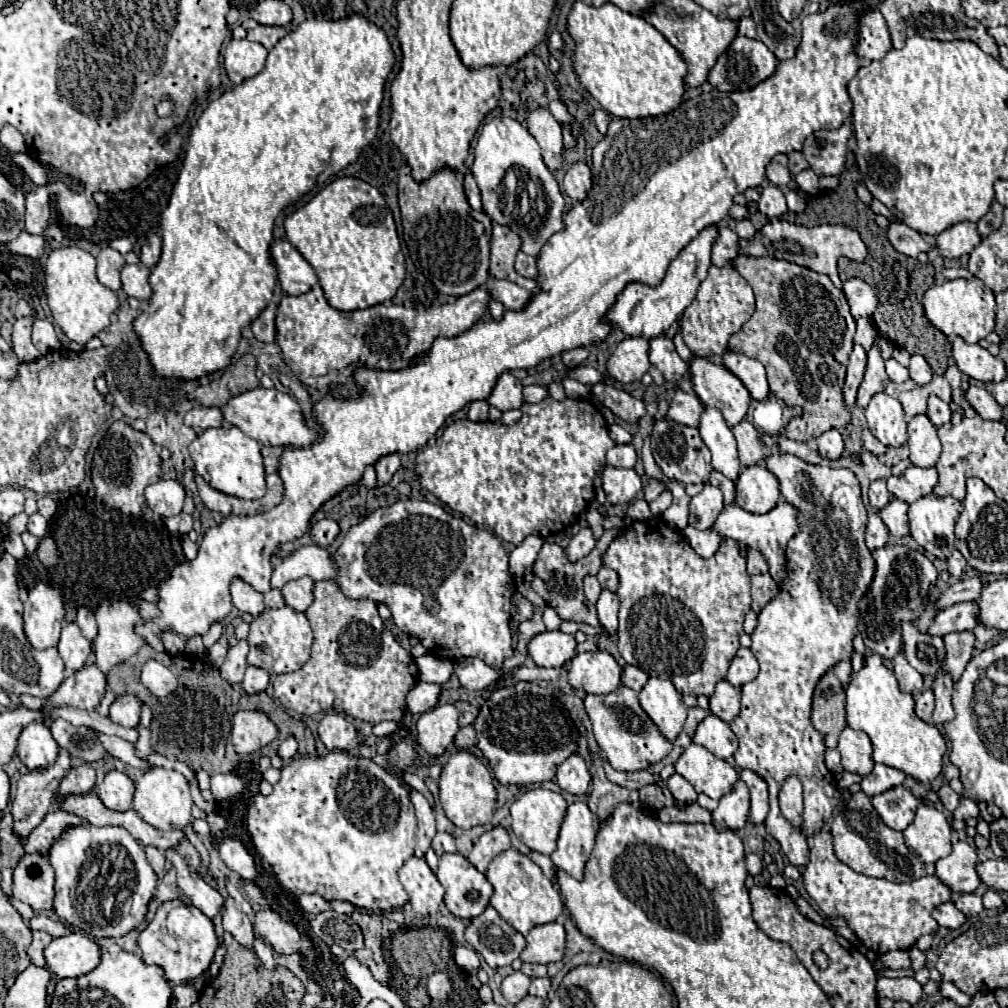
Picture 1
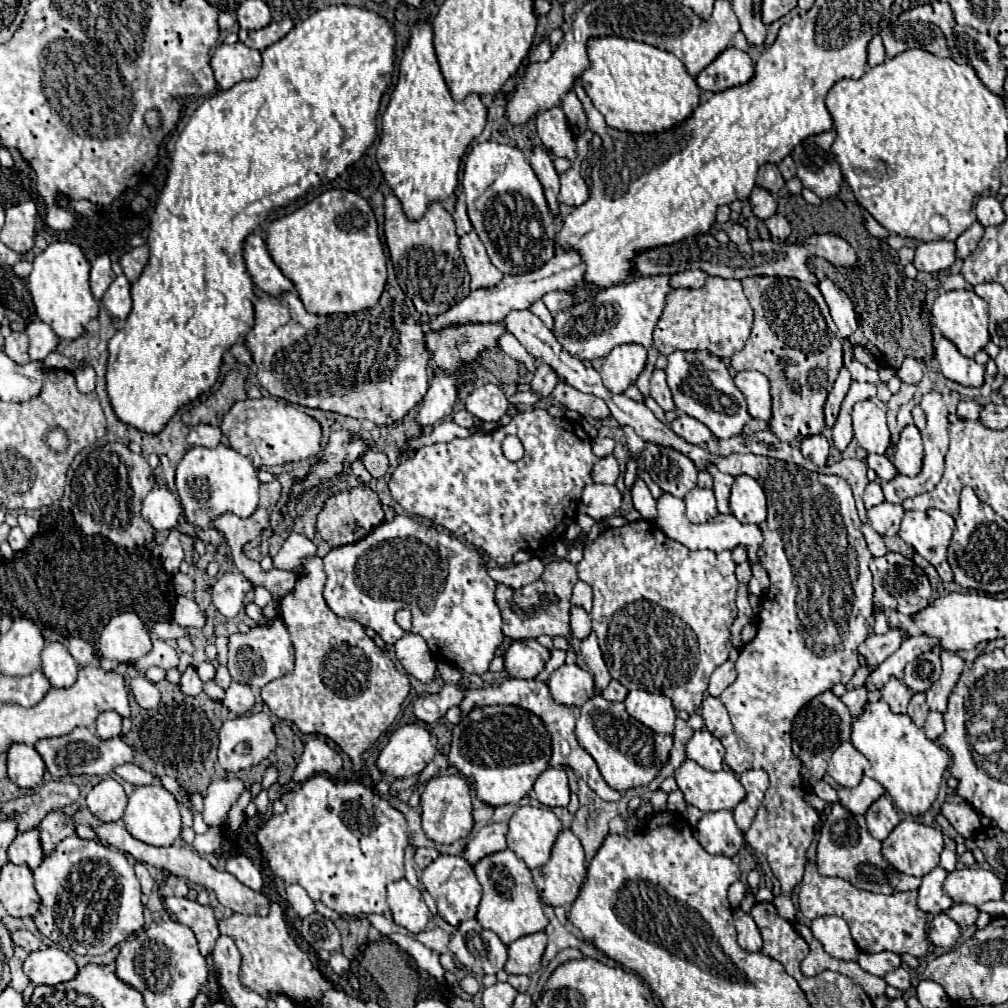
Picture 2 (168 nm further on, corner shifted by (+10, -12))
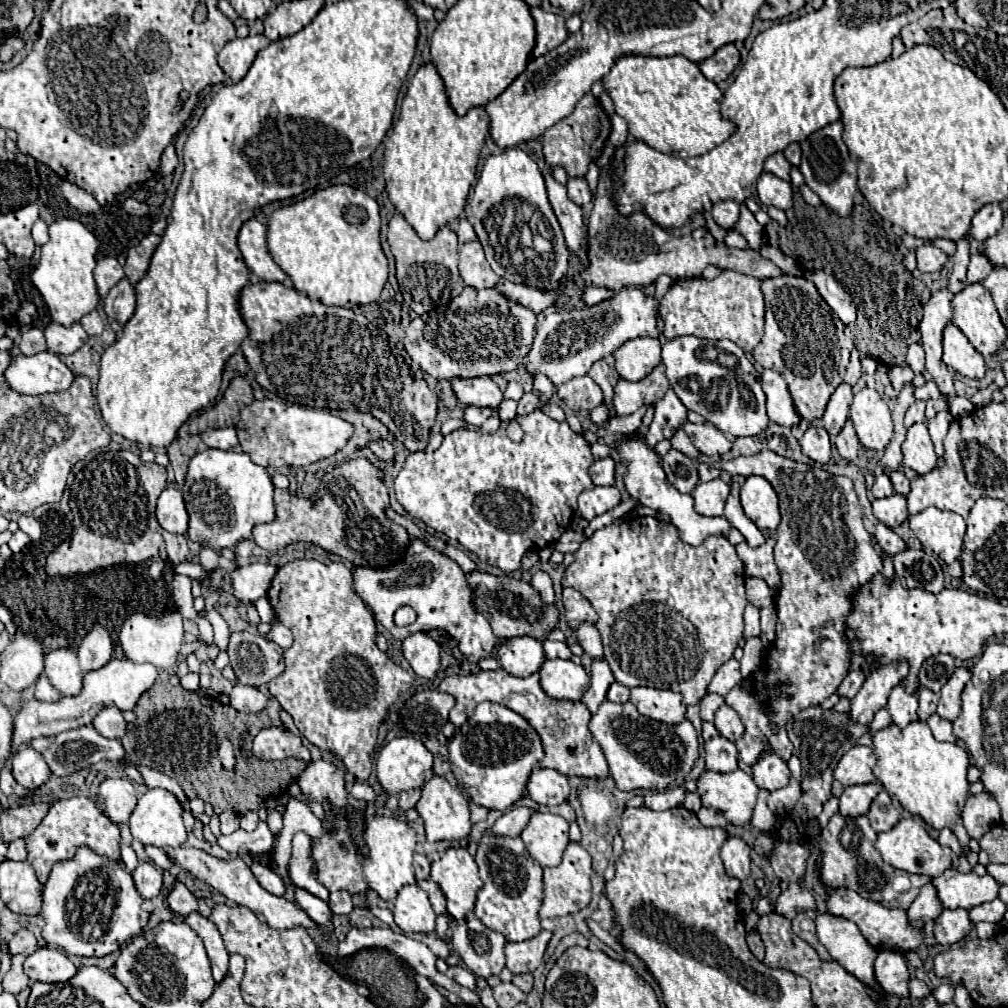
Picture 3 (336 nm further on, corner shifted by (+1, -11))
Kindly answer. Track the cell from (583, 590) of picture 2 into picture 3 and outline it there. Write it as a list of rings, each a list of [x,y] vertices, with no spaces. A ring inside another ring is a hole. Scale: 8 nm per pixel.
[[[563,589],[563,609],[565,621],[575,631],[581,623],[597,623],[597,613],[591,603],[575,589]]]

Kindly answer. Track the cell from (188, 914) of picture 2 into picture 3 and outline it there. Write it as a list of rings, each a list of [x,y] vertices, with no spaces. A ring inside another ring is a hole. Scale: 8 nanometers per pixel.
[[[191,913],[189,917],[185,917],[185,923],[201,937],[203,945],[205,945],[205,951],[207,951],[207,957],[211,961],[211,969],[213,969],[213,979],[219,983],[225,973],[227,973],[227,965],[229,965],[229,953],[223,945],[223,939],[217,931],[217,927],[201,917],[199,913]]]

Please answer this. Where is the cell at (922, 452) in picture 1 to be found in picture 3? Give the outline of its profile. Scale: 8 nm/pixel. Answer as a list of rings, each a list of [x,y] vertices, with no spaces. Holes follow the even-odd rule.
[[[915,423],[907,429],[901,451],[903,451],[903,465],[911,467],[915,473],[921,475],[929,473],[937,465],[937,453],[925,423]]]

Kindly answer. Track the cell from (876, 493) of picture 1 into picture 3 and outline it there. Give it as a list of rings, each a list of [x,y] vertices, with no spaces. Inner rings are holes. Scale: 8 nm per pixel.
[[[879,473],[879,475],[875,477],[875,483],[873,483],[871,493],[873,493],[873,497],[889,497],[889,495],[895,493],[893,483],[891,483],[891,479],[889,479],[887,473]]]

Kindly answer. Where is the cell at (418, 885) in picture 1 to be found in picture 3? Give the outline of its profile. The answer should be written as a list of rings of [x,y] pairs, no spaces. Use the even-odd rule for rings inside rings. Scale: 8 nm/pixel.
[[[405,885],[393,903],[395,923],[405,933],[433,933],[435,911],[429,903],[427,893],[419,885]]]

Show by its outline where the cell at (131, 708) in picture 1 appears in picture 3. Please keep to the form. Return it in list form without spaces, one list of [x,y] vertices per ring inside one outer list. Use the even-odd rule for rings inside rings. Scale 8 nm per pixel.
[[[105,707],[93,719],[93,727],[107,739],[121,739],[125,735],[125,719],[117,707]]]

